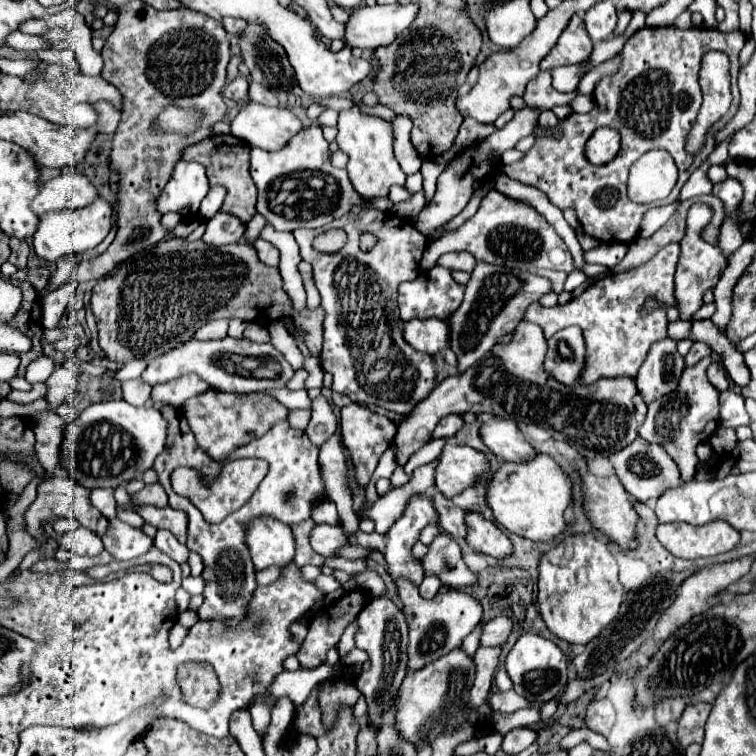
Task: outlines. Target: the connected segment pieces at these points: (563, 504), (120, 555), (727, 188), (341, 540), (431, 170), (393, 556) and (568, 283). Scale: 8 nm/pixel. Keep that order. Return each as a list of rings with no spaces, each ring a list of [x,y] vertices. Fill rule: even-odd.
[[[537,455],[529,463],[505,463],[499,471],[493,473],[487,501],[493,509],[495,519],[511,533],[531,539],[551,543],[559,537],[569,521],[563,517],[563,511],[571,505],[573,499],[573,481],[551,455]]]
[[[111,519],[105,535],[101,537],[105,549],[113,555],[117,561],[135,559],[139,555],[145,555],[153,547],[153,539],[145,535],[141,529],[135,529],[121,519]]]
[[[727,177],[725,181],[713,185],[713,195],[717,195],[725,203],[725,211],[731,213],[731,211],[735,211],[735,207],[743,199],[743,187],[741,187],[741,183],[737,179]]]
[[[317,525],[311,533],[311,547],[323,555],[323,559],[333,559],[339,557],[337,551],[341,547],[347,547],[349,539],[343,533],[341,527],[331,527],[331,525]]]
[[[425,161],[423,167],[421,167],[421,173],[423,173],[423,191],[425,191],[425,205],[431,203],[433,199],[433,193],[436,190],[436,183],[439,175],[445,169],[447,163],[438,165],[435,161]]]
[[[411,495],[401,517],[387,531],[385,561],[393,579],[407,577],[415,585],[423,581],[423,569],[419,559],[411,555],[411,547],[417,543],[421,529],[435,519],[433,503],[427,495]]]
[[[574,269],[568,274],[567,279],[564,283],[564,290],[572,293],[579,285],[583,284],[587,280],[587,276],[580,271]]]

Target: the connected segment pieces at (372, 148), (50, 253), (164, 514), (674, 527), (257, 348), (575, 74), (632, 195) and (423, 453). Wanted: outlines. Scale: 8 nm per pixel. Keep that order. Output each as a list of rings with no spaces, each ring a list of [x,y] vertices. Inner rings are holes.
[[[353,107],[349,111],[339,113],[337,129],[339,129],[337,133],[339,149],[349,155],[347,163],[349,181],[363,199],[373,201],[379,197],[387,197],[391,185],[405,185],[405,173],[401,171],[393,155],[393,129],[389,121],[363,115],[359,113],[357,107]]]
[[[99,197],[93,205],[83,207],[79,211],[55,211],[55,213],[41,215],[39,229],[33,235],[35,253],[41,259],[53,263],[65,255],[73,255],[73,253],[97,247],[111,231],[111,213],[113,213],[111,205]]]
[[[143,505],[137,509],[137,513],[151,525],[155,525],[157,529],[169,529],[179,543],[187,541],[187,515],[183,511],[177,511],[171,507],[159,509],[159,507],[151,507],[151,505]]]
[[[723,521],[699,527],[687,523],[665,523],[657,527],[657,539],[675,557],[697,559],[731,551],[739,543],[739,531]]]
[[[223,337],[211,341],[189,339],[181,347],[167,351],[167,355],[159,355],[159,359],[153,359],[141,377],[149,385],[155,385],[155,383],[167,383],[171,379],[179,379],[189,373],[199,375],[203,381],[207,381],[219,391],[251,393],[251,391],[279,389],[283,387],[283,383],[287,383],[293,377],[295,371],[271,343],[255,343],[249,339]]]
[[[557,67],[553,69],[553,87],[559,93],[573,93],[581,81],[581,67]]]
[[[647,151],[629,171],[629,199],[653,203],[665,199],[677,183],[677,167],[667,151]]]
[[[433,439],[433,441],[429,441],[427,445],[423,445],[423,449],[419,449],[417,453],[413,453],[413,455],[411,455],[411,459],[407,461],[407,465],[403,467],[403,469],[405,469],[405,473],[407,473],[407,475],[411,475],[415,467],[425,465],[425,463],[431,463],[433,459],[437,459],[437,457],[439,457],[439,453],[441,453],[441,449],[445,447],[445,443],[447,443],[445,439]]]

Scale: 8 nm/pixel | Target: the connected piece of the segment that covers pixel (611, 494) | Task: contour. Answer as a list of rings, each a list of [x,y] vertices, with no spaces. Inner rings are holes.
[[[577,461],[575,463],[577,469],[581,471],[583,477],[583,491],[585,491],[585,509],[589,519],[593,521],[593,525],[605,535],[609,537],[613,543],[617,543],[623,549],[635,549],[637,541],[635,541],[635,523],[637,523],[637,513],[633,509],[633,503],[629,501],[627,491],[623,489],[623,485],[619,483],[619,479],[615,475],[611,477],[597,477],[587,469],[585,461]]]

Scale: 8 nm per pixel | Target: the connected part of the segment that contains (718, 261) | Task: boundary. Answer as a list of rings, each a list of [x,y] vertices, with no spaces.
[[[693,203],[687,213],[687,233],[680,242],[679,263],[675,271],[675,297],[679,301],[679,313],[683,321],[689,321],[691,315],[703,305],[703,295],[707,289],[713,289],[717,279],[721,277],[723,269],[727,267],[725,255],[719,251],[719,247],[713,247],[701,239],[703,229],[713,217],[713,209],[705,203]]]

